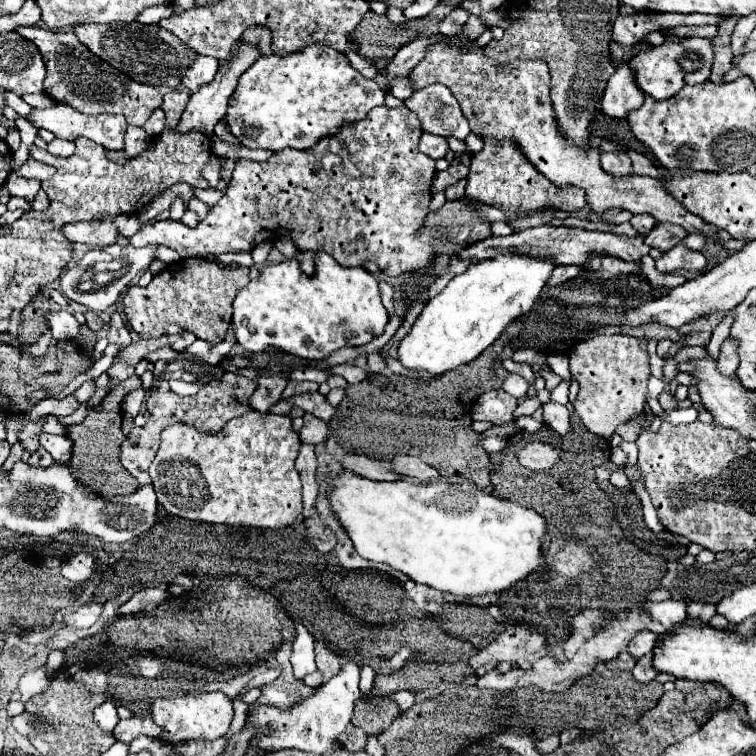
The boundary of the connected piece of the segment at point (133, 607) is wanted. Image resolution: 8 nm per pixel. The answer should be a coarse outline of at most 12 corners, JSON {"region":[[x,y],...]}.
{"region":[[143,589],[119,609],[119,615],[151,611],[165,599],[163,589]]}

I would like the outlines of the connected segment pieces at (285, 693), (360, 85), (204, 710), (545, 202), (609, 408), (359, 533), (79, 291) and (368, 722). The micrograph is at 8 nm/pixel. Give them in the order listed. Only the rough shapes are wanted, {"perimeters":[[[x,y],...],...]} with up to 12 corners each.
{"perimeters":[[[281,649],[283,673],[263,685],[259,703],[291,707],[311,695],[293,677],[291,651]],[[313,43],[259,57],[225,119],[249,149],[309,149],[385,91]],[[221,691],[175,693],[151,705],[159,739],[215,741],[229,731]],[[515,143],[471,157],[467,197],[513,215],[585,207],[577,187],[555,187]],[[597,335],[569,353],[575,409],[611,437],[643,413],[645,339]],[[345,471],[357,553],[457,597],[545,567],[547,521],[479,485]],[[159,245],[95,247],[61,277],[69,299],[105,311]],[[391,697],[355,701],[353,725],[367,735],[389,729],[401,713]]]}

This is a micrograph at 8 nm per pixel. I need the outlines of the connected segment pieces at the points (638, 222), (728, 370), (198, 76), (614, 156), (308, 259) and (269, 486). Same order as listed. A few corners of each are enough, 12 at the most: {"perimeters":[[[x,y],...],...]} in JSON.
{"perimeters":[[[633,215],[631,225],[641,235],[655,227],[651,215]],[[731,337],[721,345],[719,373],[737,379],[737,347]],[[197,55],[181,83],[191,93],[209,83],[219,69],[217,59]],[[601,153],[601,167],[613,175],[631,175],[625,153]],[[297,251],[293,259],[301,263],[301,270],[309,275],[314,271],[312,251]],[[291,417],[173,423],[149,467],[173,515],[281,529],[303,511]]]}

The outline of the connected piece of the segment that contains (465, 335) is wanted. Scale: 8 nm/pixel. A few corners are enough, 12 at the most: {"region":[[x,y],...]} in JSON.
{"region":[[515,251],[469,265],[423,307],[397,359],[473,361],[555,267]]}

